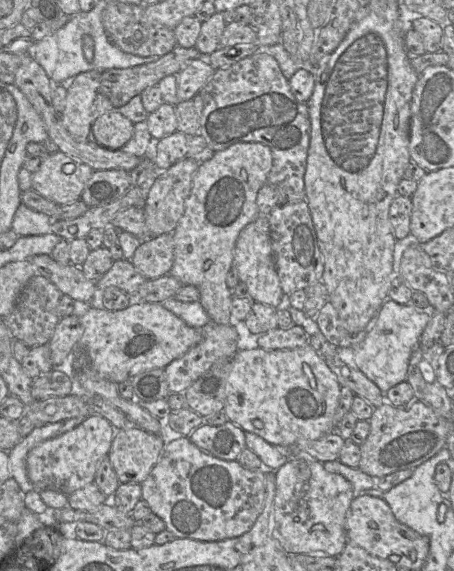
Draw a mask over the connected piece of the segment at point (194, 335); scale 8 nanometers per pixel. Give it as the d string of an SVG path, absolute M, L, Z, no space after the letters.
M75 301L75 313L80 318L84 332L78 347L82 350L92 368L104 379L120 383L153 369L164 369L175 359L180 358L201 340L201 329L188 326L182 319L167 310L158 302L133 303L123 310L108 311L96 309L89 303Z

